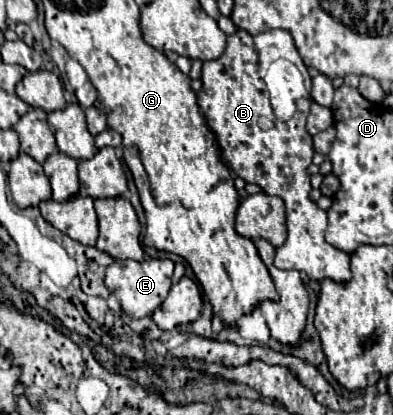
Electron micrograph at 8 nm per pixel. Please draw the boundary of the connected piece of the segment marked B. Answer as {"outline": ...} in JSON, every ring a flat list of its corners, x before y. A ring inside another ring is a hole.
{"outline":[[238,29,234,35,228,35,228,45,222,57,216,61,206,61,202,65,202,91,198,93,198,105,208,121,208,127,216,133,222,157,230,169,246,183,258,183,264,193,284,199,288,239,276,249,274,265,278,269,304,271,310,279,316,281,322,281,326,277,334,281,348,281,352,277,350,255,342,249,336,249,324,239,328,221,326,211,310,199,312,187,308,167,312,165,314,157,312,135,306,131,310,99,300,101,298,111,290,121,276,119,270,107,268,89,262,77,266,75,270,63,278,57,292,61,302,71,304,81,310,81,306,65,300,59,288,31,272,29,250,35,248,31]]}

